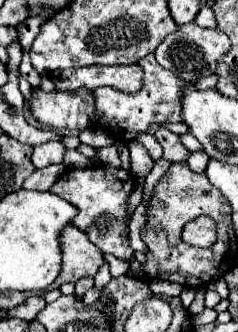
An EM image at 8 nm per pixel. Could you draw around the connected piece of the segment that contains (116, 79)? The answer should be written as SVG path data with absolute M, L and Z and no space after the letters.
M138 64L132 66L84 66L72 72L62 72L60 76L54 76L56 90L78 90L82 86L86 88L100 88L100 86L116 86L124 92L138 92L142 88L142 68Z

